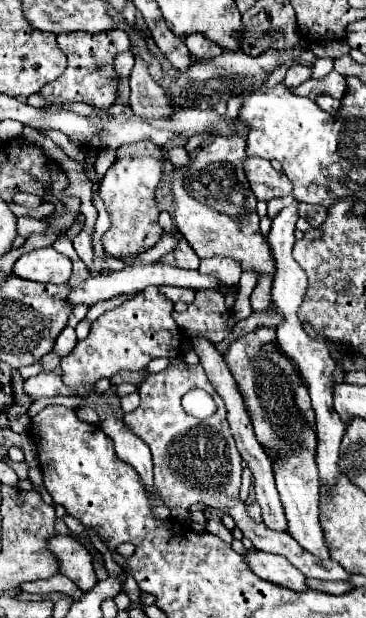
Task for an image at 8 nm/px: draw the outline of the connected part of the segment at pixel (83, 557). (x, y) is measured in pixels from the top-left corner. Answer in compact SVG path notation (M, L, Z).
M55 535L47 541L47 549L59 557L59 573L69 577L81 591L91 589L97 579L91 563L91 553L71 535Z

